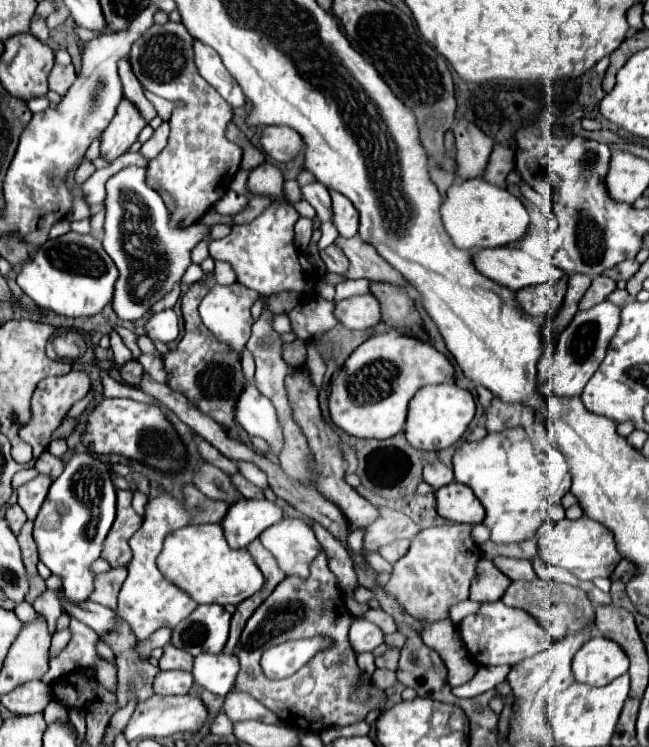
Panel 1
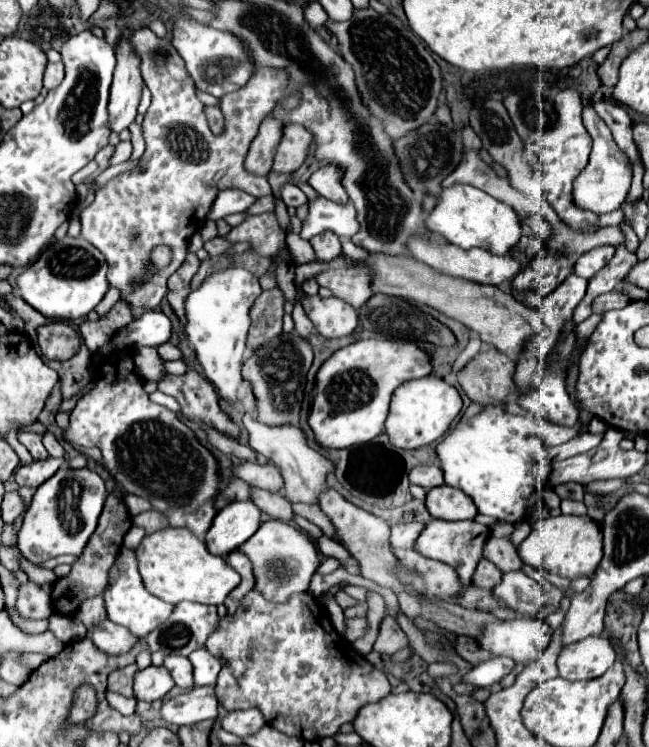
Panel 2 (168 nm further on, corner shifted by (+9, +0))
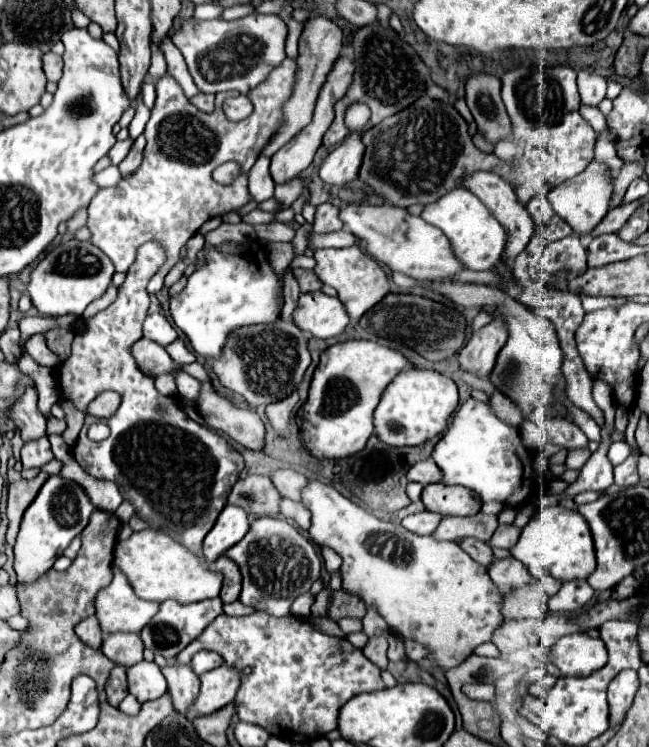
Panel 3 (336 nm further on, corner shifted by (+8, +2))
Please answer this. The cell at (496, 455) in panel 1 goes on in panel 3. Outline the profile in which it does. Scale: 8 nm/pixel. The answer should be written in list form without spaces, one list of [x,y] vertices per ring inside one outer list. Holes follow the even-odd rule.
[[[469,399],[455,411],[449,429],[435,445],[433,461],[443,471],[445,485],[463,485],[479,493],[483,503],[499,501],[509,505],[511,495],[521,487],[523,479],[523,463],[519,459],[521,445],[517,427],[501,421],[489,403]]]

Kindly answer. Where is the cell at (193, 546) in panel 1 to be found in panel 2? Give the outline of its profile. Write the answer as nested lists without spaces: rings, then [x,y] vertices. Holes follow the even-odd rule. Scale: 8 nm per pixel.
[[[166,527],[162,531],[146,535],[134,553],[146,591],[172,605],[180,601],[220,605],[224,603],[226,595],[240,583],[240,575],[228,567],[222,557],[212,555],[206,549],[206,543],[186,529]]]

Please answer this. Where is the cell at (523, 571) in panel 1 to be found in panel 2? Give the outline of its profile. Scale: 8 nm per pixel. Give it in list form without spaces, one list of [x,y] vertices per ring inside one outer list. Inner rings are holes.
[[[492,537],[488,539],[486,547],[484,547],[484,557],[488,561],[492,561],[502,573],[508,571],[518,571],[524,563],[520,561],[516,547],[510,543],[508,537]]]

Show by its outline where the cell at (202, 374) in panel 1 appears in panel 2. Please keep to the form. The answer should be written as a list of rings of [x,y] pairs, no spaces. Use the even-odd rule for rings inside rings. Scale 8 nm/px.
[[[188,253],[186,261],[182,263],[182,267],[168,279],[168,303],[172,305],[174,313],[180,317],[180,321],[184,323],[184,309],[182,303],[186,299],[186,295],[190,293],[190,279],[194,277],[194,273],[200,267],[200,259],[196,257],[196,253]]]

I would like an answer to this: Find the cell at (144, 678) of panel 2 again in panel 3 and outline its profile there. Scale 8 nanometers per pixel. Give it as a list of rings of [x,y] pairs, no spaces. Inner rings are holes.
[[[141,661],[127,669],[127,681],[129,681],[129,693],[135,695],[141,703],[159,699],[163,693],[167,693],[167,681],[159,669],[157,663]]]

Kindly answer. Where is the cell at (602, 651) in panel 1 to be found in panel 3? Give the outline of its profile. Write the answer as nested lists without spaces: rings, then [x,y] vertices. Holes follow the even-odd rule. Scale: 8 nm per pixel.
[[[583,633],[561,637],[549,649],[549,655],[563,677],[589,677],[609,659],[607,647],[601,637],[589,637]]]

